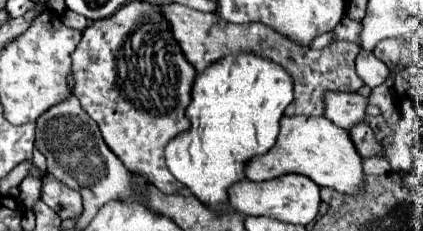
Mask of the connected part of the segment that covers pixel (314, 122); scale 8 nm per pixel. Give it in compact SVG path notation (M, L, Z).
M284 116L280 122L280 136L274 148L250 162L248 180L264 182L282 174L302 174L318 186L328 186L340 194L356 196L364 190L362 156L358 154L350 134L332 124L326 116Z

